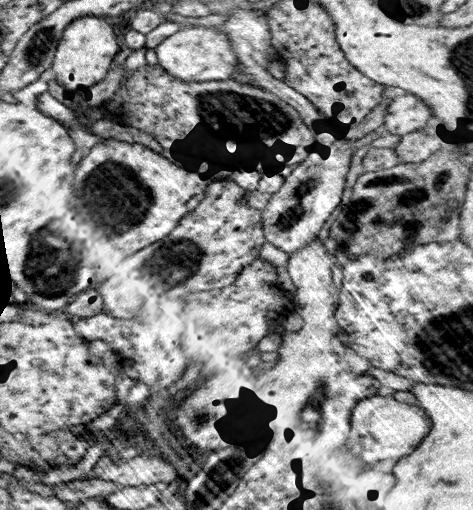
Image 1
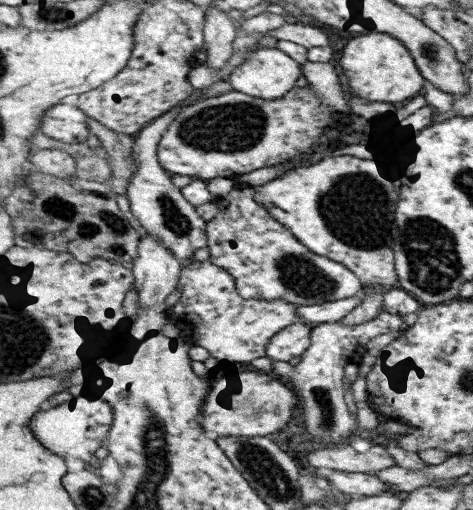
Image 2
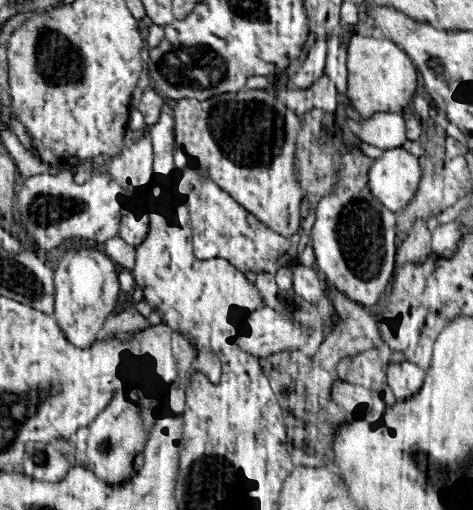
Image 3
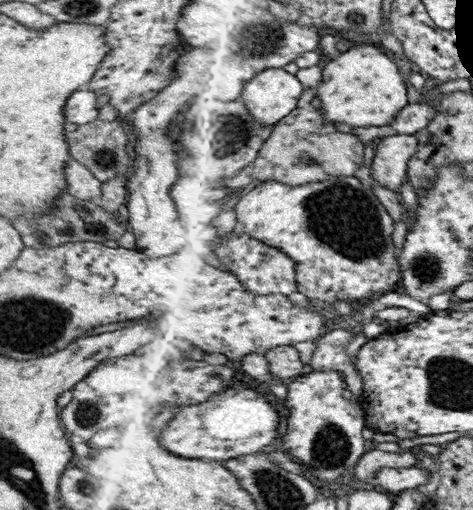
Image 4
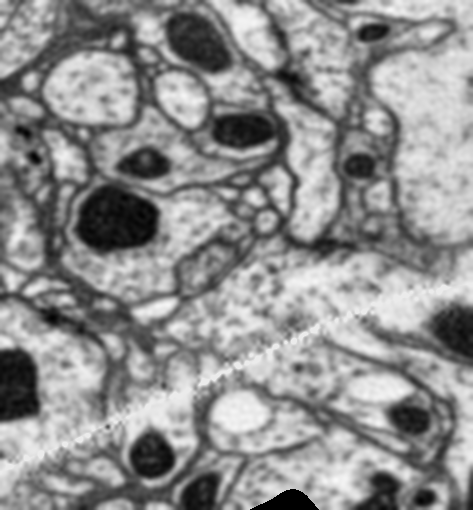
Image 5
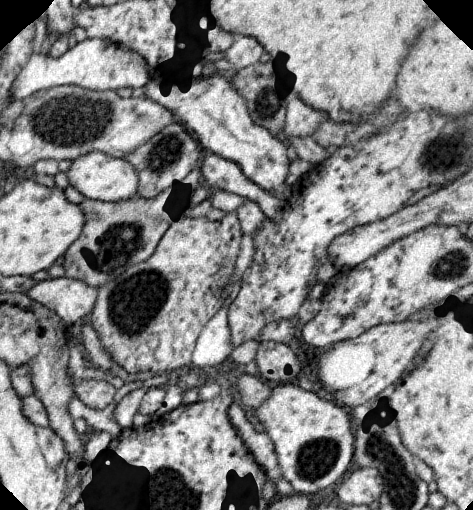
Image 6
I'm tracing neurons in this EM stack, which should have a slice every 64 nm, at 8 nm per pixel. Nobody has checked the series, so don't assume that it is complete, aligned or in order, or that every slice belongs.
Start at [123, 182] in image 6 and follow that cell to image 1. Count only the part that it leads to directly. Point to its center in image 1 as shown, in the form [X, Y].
[200, 54]

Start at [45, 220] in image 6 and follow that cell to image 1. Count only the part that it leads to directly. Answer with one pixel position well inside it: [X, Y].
[85, 53]

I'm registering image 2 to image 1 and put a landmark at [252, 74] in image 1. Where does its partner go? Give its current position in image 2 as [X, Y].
[216, 84]

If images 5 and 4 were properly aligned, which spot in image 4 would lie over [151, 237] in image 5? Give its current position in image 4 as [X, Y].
[308, 231]

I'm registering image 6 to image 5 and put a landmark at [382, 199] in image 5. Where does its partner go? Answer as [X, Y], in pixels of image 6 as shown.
[304, 109]

